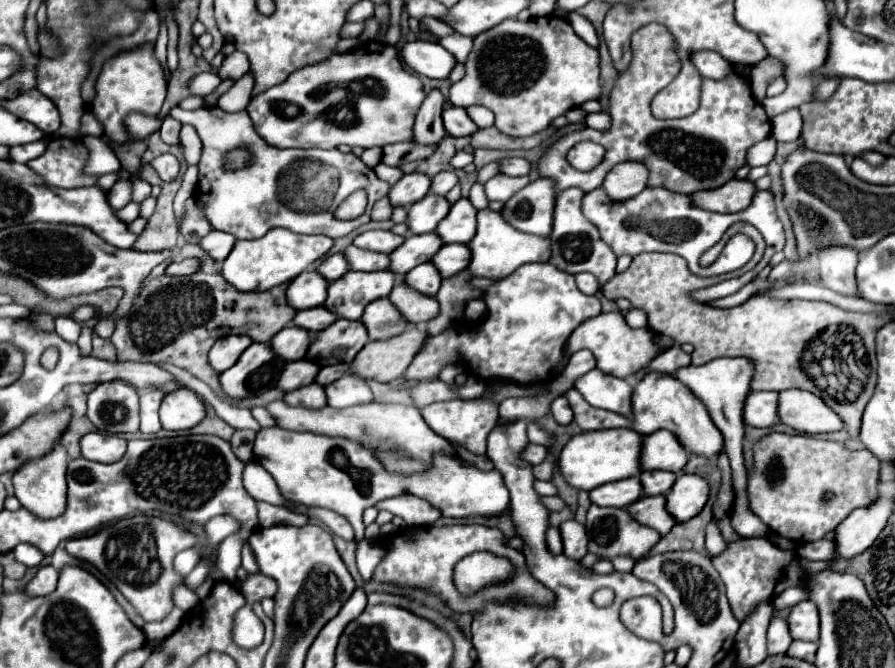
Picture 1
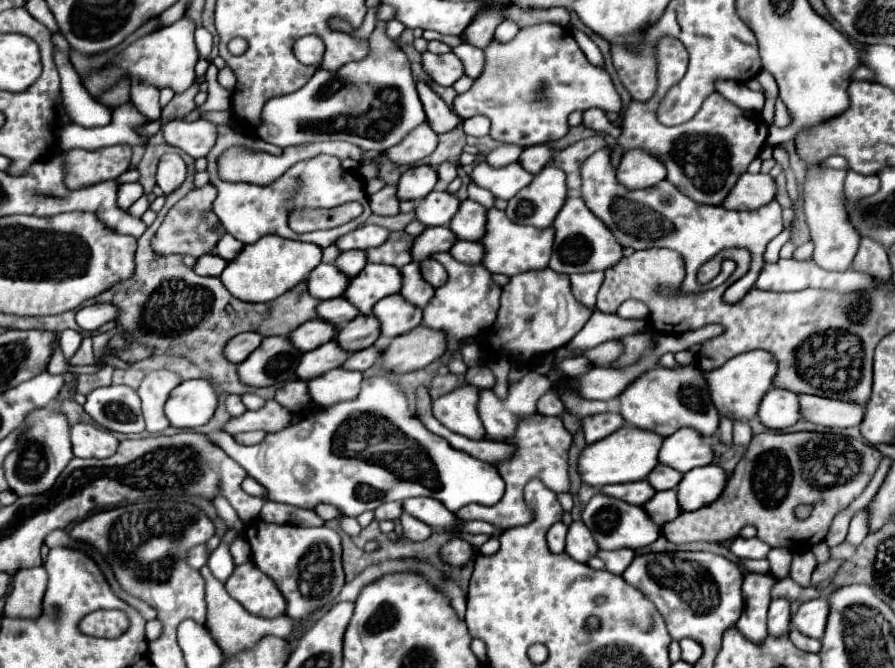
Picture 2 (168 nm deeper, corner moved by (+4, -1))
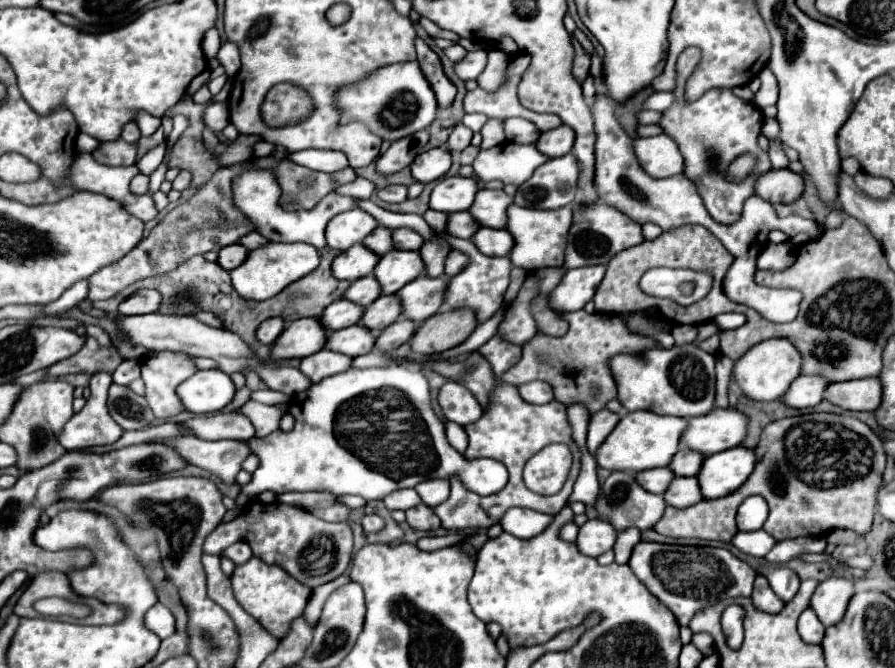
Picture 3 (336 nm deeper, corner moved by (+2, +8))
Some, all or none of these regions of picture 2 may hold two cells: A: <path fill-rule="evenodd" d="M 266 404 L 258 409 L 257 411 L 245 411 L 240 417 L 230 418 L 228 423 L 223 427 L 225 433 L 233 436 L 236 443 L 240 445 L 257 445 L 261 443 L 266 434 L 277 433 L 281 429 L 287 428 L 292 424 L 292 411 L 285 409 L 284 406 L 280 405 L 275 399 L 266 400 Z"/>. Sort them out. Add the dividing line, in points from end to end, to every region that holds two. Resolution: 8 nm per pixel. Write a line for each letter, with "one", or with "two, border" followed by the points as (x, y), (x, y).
A: two, border (267, 433), (263, 430), (249, 430), (238, 432), (233, 436)

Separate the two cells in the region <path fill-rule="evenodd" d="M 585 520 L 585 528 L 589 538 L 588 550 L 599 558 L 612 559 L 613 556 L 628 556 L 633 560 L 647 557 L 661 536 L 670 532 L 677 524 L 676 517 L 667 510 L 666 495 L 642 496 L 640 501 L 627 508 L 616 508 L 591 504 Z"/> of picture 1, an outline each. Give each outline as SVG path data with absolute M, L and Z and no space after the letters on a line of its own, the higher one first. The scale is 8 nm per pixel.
M666 495L642 496L640 501L628 506L628 511L639 524L653 528L661 536L668 534L677 524L676 517L667 510Z
M591 504L585 520L585 528L589 538L588 550L599 558L612 559L613 556L628 556L633 560L641 560L647 557L650 549L660 540L661 534L648 526L639 524L627 508L616 508Z

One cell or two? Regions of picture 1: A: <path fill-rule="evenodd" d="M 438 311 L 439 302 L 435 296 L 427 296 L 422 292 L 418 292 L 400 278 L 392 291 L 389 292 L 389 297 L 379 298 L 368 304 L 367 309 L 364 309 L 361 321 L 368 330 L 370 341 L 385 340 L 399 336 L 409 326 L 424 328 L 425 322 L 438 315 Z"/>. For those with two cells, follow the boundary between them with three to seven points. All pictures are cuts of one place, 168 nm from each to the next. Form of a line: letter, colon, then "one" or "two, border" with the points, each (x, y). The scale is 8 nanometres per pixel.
A: two, border (389, 296), (391, 302), (410, 325)

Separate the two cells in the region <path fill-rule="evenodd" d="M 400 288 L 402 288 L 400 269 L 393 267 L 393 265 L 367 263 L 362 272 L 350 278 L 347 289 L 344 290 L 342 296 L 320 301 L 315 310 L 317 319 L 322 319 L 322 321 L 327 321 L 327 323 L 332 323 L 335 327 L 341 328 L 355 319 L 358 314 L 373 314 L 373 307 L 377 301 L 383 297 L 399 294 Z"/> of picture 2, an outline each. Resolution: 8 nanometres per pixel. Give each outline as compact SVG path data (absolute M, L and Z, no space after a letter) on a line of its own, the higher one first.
M367 263L362 272L350 278L341 297L351 302L359 314L373 314L377 301L399 294L402 288L401 270L393 265Z
M335 297L335 299L327 299L320 301L316 306L317 319L332 323L337 328L347 325L349 321L355 319L359 312L351 302L344 297Z

